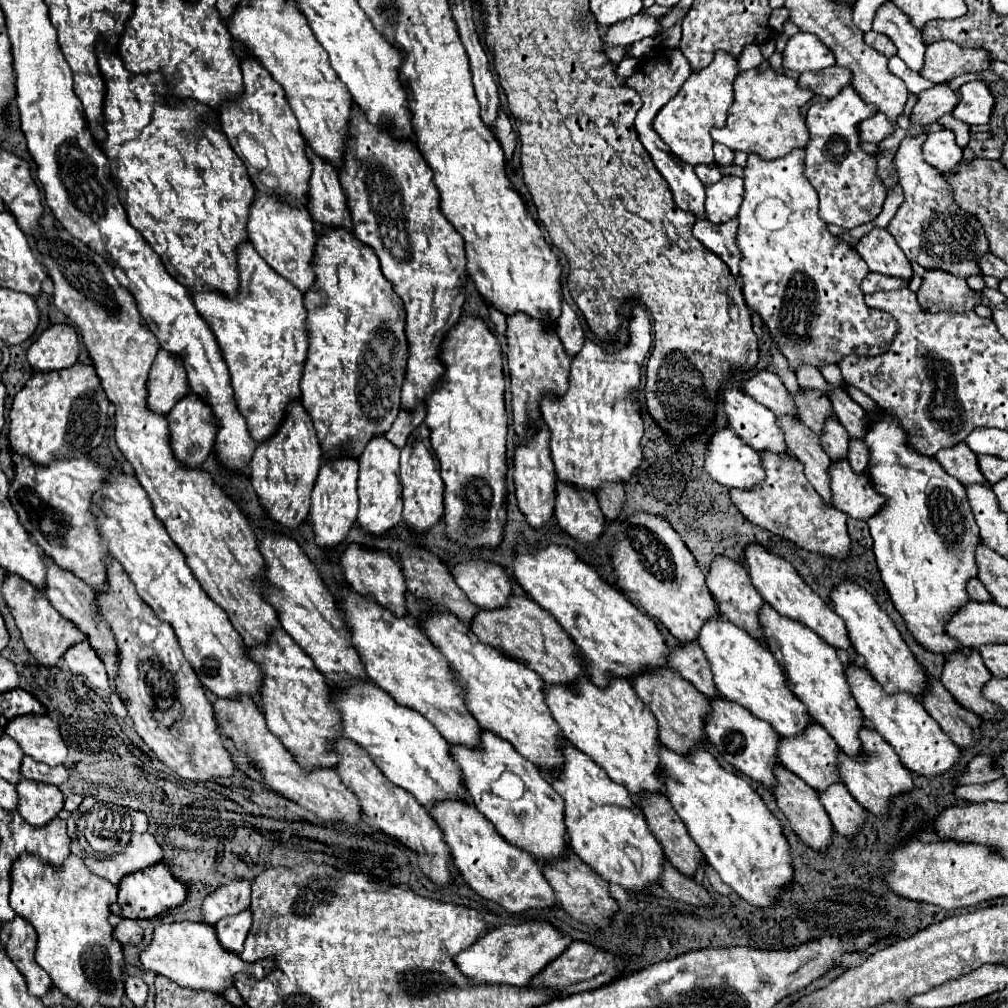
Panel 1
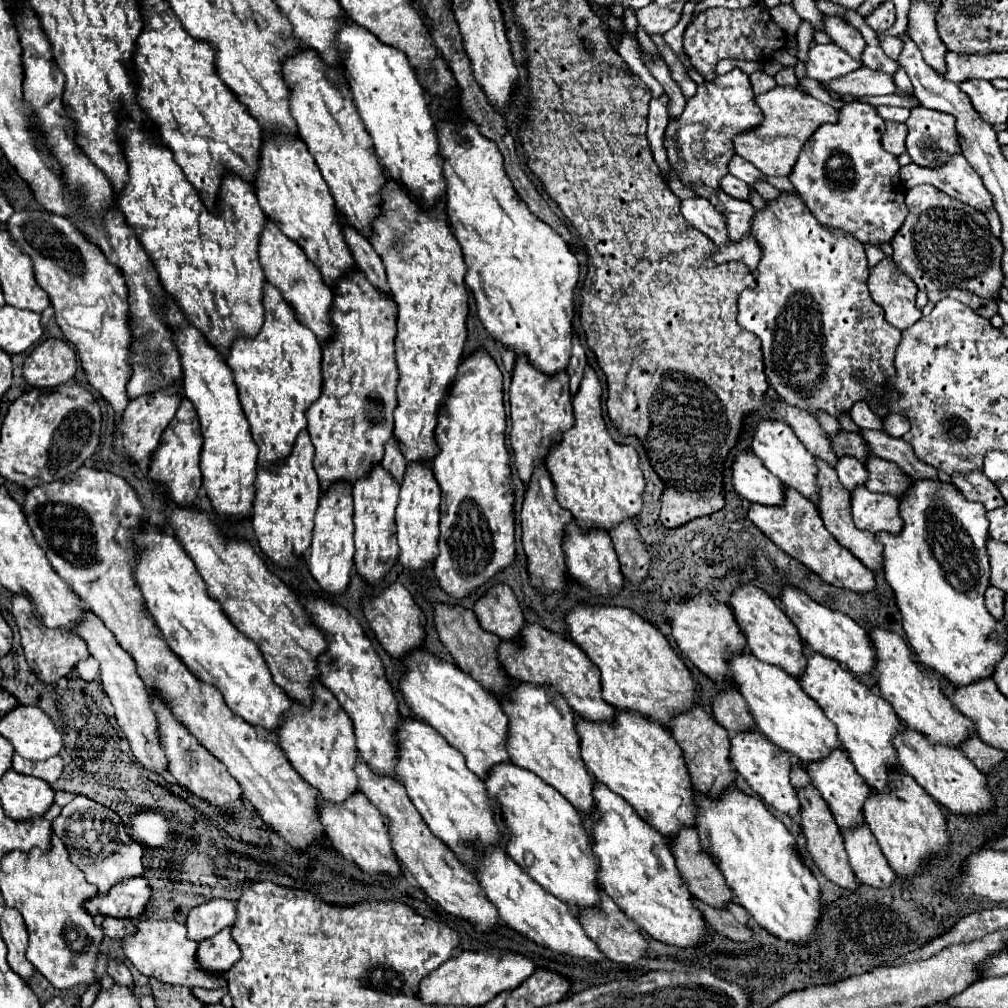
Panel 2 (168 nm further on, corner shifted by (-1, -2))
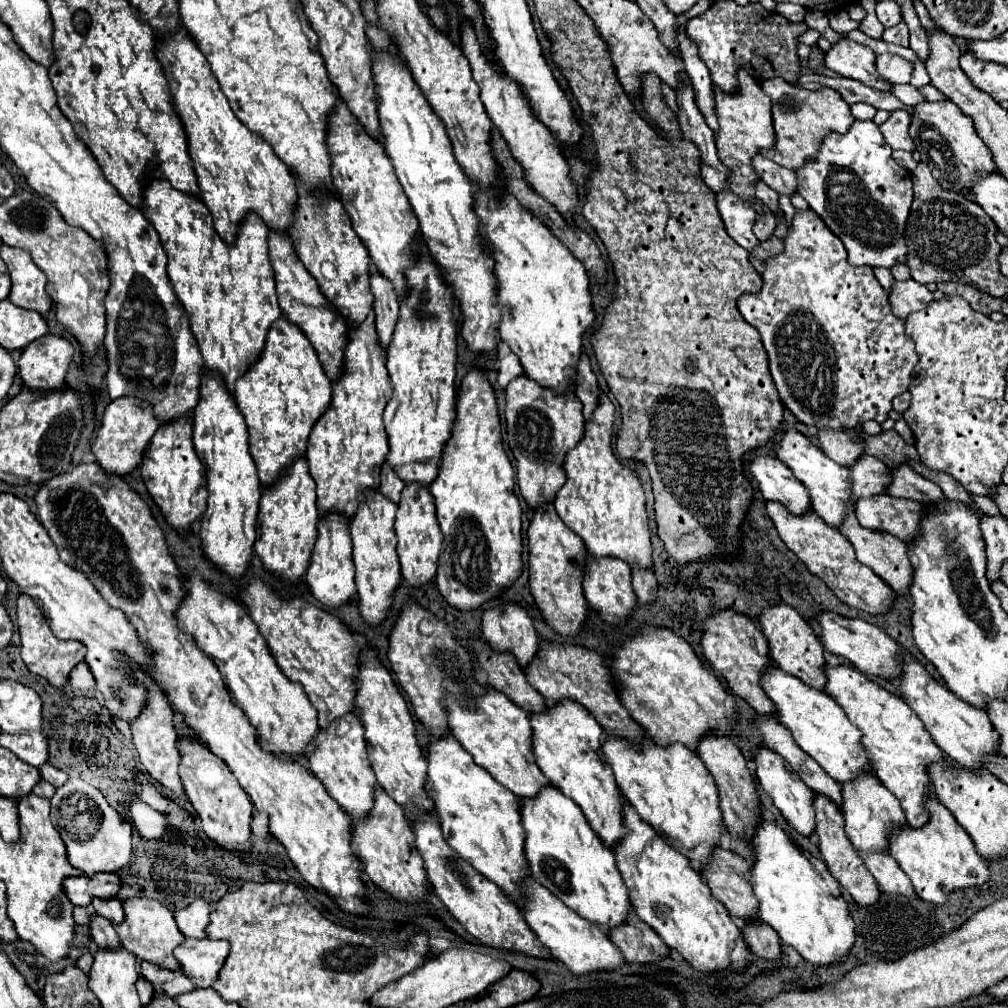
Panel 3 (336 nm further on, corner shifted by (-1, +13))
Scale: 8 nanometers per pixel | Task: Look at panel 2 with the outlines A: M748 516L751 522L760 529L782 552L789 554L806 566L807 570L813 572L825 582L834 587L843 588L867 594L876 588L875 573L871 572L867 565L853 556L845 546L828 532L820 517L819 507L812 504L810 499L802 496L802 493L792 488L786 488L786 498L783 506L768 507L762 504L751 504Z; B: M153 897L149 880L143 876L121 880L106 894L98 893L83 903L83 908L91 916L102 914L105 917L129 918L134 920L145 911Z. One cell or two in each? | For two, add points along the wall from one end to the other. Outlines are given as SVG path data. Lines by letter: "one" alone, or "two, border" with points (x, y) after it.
A: one
B: one

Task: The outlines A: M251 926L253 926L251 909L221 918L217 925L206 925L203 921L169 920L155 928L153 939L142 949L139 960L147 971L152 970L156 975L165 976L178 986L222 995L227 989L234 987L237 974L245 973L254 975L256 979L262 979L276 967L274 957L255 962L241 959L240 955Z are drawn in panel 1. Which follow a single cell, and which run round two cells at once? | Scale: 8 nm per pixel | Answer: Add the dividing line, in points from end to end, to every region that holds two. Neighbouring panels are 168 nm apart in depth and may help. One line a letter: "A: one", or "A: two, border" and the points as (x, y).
A: two, border (215, 925), (217, 940), (227, 950), (239, 955)

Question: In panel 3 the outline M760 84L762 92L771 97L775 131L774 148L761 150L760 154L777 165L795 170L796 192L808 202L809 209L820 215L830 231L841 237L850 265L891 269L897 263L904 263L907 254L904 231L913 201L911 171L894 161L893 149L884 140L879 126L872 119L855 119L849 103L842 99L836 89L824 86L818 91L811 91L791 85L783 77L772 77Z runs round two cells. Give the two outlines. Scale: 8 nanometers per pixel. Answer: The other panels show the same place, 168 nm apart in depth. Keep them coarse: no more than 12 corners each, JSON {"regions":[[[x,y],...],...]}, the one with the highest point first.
{"regions":[[[783,77],[761,83],[771,97],[775,142],[760,154],[803,167],[829,132],[855,120],[842,95]],[[872,119],[829,132],[796,192],[850,265],[905,262],[911,171]]]}

